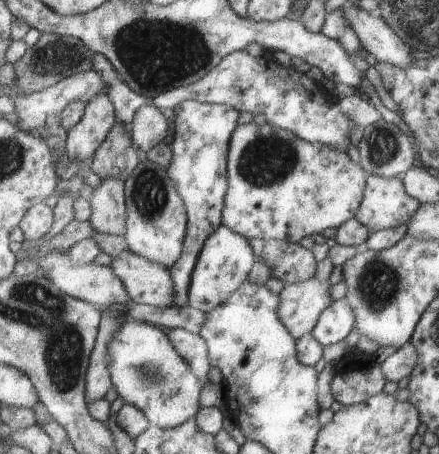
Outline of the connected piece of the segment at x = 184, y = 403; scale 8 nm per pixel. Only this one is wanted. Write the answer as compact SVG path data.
M125 320L108 344L109 371L113 388L125 404L134 405L143 411L149 418L151 425L163 429L176 428L191 418L195 418L201 411L201 393L203 393L205 382L202 382L201 378L193 373L192 367L189 367L184 356L177 351L164 328L147 322Z

